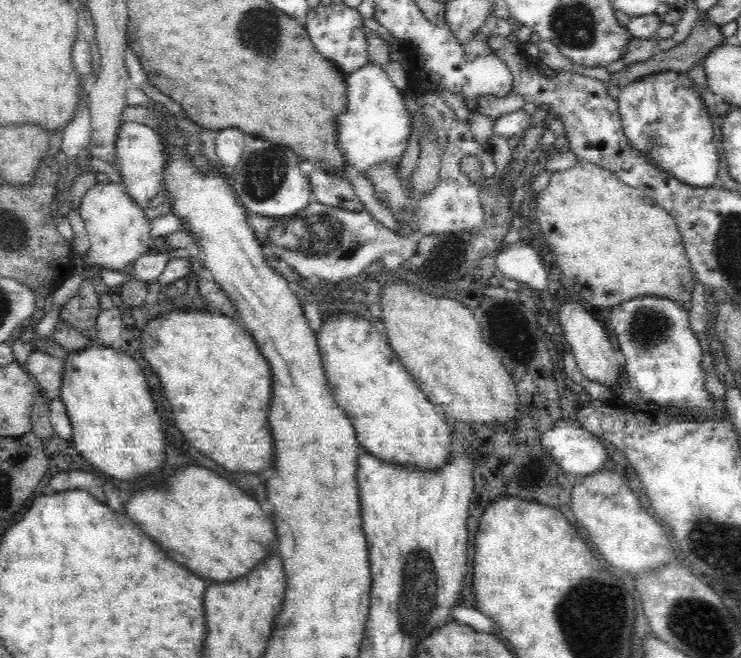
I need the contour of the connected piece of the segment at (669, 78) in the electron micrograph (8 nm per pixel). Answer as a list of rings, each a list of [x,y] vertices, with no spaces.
[[[668,71],[644,76],[642,79],[632,82],[632,84],[622,88],[616,101],[625,141],[634,152],[637,152],[645,161],[651,162],[661,173],[667,174],[668,176],[671,176],[671,178],[675,178],[677,182],[680,182],[685,186],[692,186],[694,188],[713,187],[712,184],[716,182],[716,176],[718,176],[718,160],[720,160],[718,157],[718,148],[716,147],[716,143],[713,141],[714,130],[712,122],[710,122],[710,116],[708,116],[708,110],[704,108],[704,104],[702,104],[700,96],[696,94],[696,91],[692,90],[692,80],[690,80],[686,72],[680,73]]]

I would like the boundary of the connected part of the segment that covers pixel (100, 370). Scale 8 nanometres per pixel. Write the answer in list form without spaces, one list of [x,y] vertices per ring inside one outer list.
[[[102,345],[78,349],[67,353],[63,360],[60,398],[64,403],[72,425],[71,441],[74,448],[87,462],[94,464],[108,476],[128,480],[142,476],[144,472],[156,472],[164,452],[160,422],[156,414],[152,394],[141,366],[117,346]]]

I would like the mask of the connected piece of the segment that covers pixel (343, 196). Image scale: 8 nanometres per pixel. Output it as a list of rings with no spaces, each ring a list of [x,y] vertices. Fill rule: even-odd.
[[[314,168],[305,175],[310,185],[311,201],[350,212],[362,212],[365,209],[354,193],[352,180],[326,173],[320,168]]]

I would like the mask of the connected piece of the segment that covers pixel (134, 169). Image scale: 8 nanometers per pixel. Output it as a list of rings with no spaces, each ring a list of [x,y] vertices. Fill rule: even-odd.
[[[123,121],[116,131],[116,154],[114,166],[120,172],[121,186],[125,193],[142,208],[155,208],[165,203],[165,194],[161,188],[161,172],[163,171],[163,146],[157,133],[148,126],[134,121]]]

